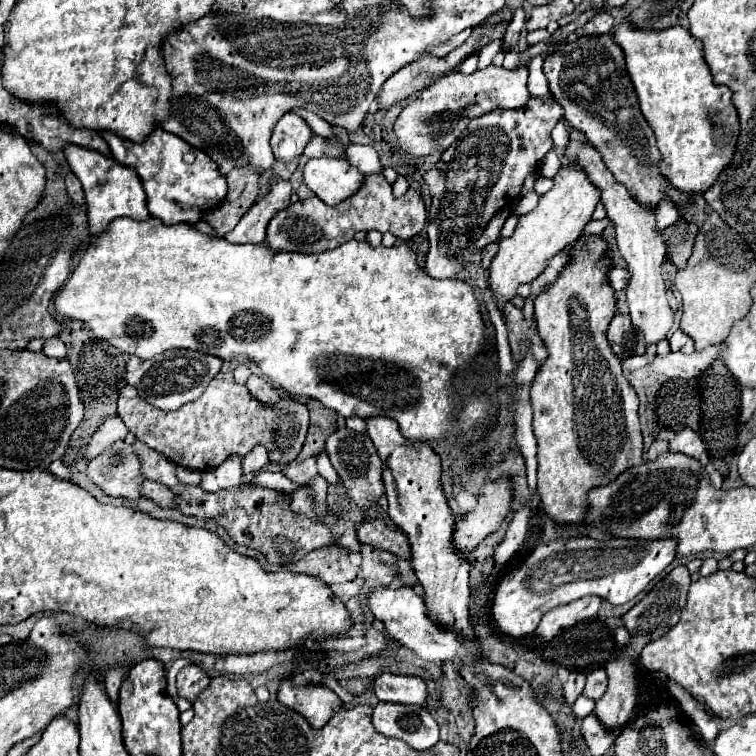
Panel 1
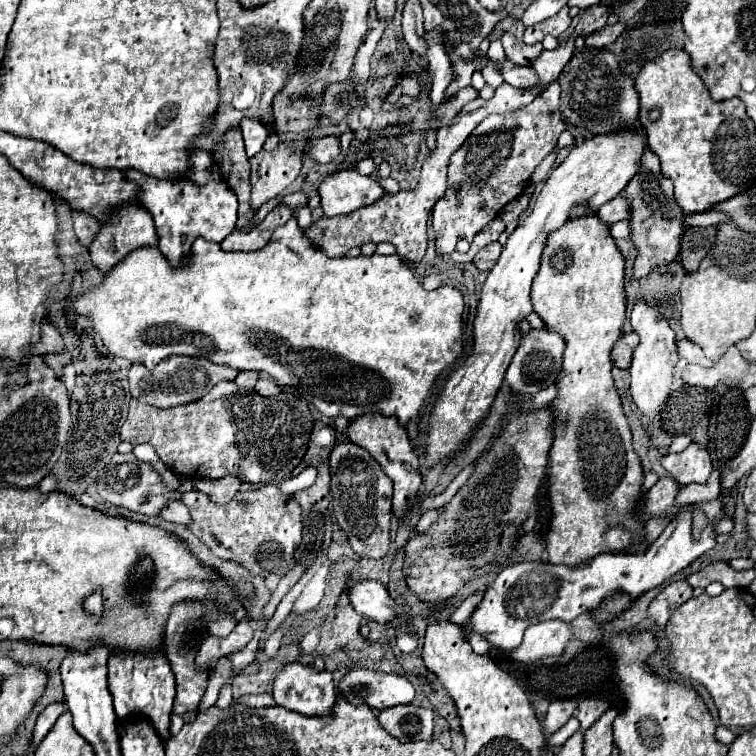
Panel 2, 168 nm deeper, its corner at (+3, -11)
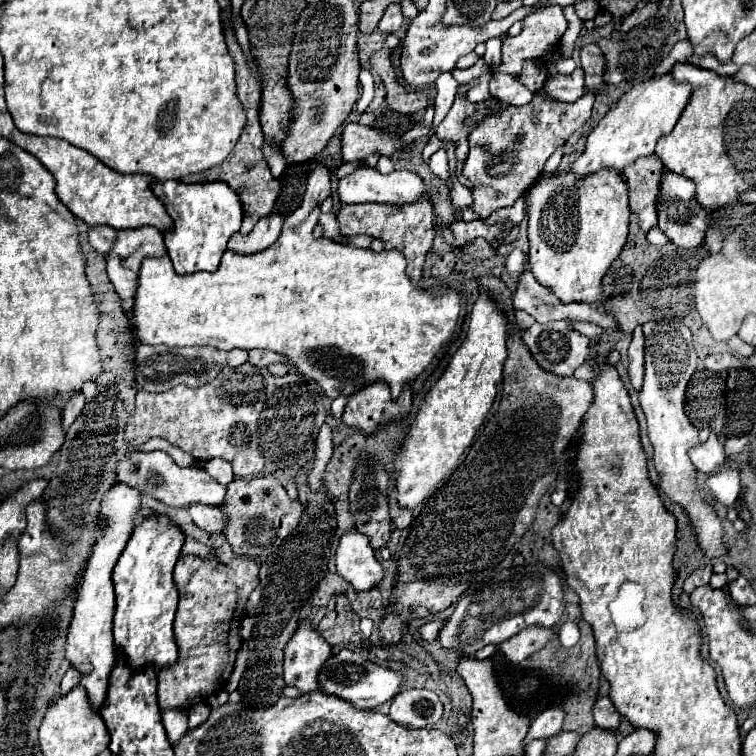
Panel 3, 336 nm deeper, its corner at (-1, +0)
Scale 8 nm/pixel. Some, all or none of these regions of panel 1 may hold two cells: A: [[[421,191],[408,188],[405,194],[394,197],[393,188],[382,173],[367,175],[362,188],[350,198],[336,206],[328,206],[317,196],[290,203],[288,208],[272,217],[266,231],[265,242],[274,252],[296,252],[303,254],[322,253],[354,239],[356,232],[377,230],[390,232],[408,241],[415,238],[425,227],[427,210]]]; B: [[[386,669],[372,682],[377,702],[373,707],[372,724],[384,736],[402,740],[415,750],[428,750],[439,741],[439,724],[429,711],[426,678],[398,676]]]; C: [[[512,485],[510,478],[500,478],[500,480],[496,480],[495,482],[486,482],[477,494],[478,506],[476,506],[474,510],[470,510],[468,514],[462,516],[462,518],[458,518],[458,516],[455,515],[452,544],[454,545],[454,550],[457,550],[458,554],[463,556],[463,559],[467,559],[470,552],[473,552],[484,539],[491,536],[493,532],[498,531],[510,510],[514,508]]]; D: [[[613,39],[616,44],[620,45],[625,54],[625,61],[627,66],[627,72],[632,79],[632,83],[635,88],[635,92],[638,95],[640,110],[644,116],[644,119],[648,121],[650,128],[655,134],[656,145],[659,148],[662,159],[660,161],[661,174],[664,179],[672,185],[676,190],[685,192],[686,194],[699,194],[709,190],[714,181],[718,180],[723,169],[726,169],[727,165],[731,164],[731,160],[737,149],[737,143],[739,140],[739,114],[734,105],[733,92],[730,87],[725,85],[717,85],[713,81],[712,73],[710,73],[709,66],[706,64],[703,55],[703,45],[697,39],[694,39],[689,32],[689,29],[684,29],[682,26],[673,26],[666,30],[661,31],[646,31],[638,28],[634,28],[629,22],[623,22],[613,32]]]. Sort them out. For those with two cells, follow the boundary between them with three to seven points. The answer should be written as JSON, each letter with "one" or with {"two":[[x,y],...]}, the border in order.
{"A":"one","B":{"two":[[379,701],[402,703],[425,705]]},"C":"one","D":"one"}

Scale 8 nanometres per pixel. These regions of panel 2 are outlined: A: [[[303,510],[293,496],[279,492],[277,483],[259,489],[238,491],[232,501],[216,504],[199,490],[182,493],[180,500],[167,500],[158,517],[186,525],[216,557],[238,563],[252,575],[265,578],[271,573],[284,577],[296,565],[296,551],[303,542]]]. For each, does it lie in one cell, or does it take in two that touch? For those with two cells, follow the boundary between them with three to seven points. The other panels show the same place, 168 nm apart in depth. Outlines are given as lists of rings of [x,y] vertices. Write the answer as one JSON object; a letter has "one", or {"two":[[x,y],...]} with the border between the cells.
{"A":{"two":[[180,499],[187,507],[189,514],[189,520],[186,524]]}}

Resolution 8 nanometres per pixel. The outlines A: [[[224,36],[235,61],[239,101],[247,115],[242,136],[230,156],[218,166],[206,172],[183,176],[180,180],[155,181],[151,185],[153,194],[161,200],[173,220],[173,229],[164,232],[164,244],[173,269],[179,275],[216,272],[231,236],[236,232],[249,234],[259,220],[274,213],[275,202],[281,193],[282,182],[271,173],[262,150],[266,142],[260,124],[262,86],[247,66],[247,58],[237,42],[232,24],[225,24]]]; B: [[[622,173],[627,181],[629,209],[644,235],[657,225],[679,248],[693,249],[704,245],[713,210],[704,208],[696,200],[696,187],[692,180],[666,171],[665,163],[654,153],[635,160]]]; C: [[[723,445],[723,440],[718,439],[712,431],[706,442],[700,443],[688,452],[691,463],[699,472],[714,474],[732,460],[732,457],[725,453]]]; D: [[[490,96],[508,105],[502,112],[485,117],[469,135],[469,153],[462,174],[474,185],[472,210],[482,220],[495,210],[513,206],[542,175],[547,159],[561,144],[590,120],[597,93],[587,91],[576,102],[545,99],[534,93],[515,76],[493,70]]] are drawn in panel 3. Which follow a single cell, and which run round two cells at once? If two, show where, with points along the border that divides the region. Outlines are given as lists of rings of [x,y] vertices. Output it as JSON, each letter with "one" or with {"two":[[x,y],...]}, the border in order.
{"A":{"two":[[179,181],[186,183],[223,182],[236,195],[242,208],[239,231]]},"B":{"two":[[665,170],[661,176],[661,187],[657,199],[657,224]]},"C":"one","D":{"two":[[534,95],[529,101],[521,105],[508,105]]}}

